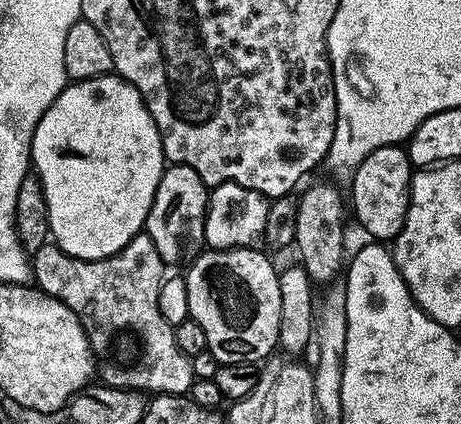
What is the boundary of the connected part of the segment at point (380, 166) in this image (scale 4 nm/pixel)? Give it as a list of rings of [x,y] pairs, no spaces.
[[[390,144],[381,150],[373,150],[361,166],[357,166],[355,175],[350,177],[351,204],[355,207],[355,216],[359,224],[375,242],[394,241],[405,222],[407,204],[411,200],[411,177],[413,165],[407,157],[406,147]]]

